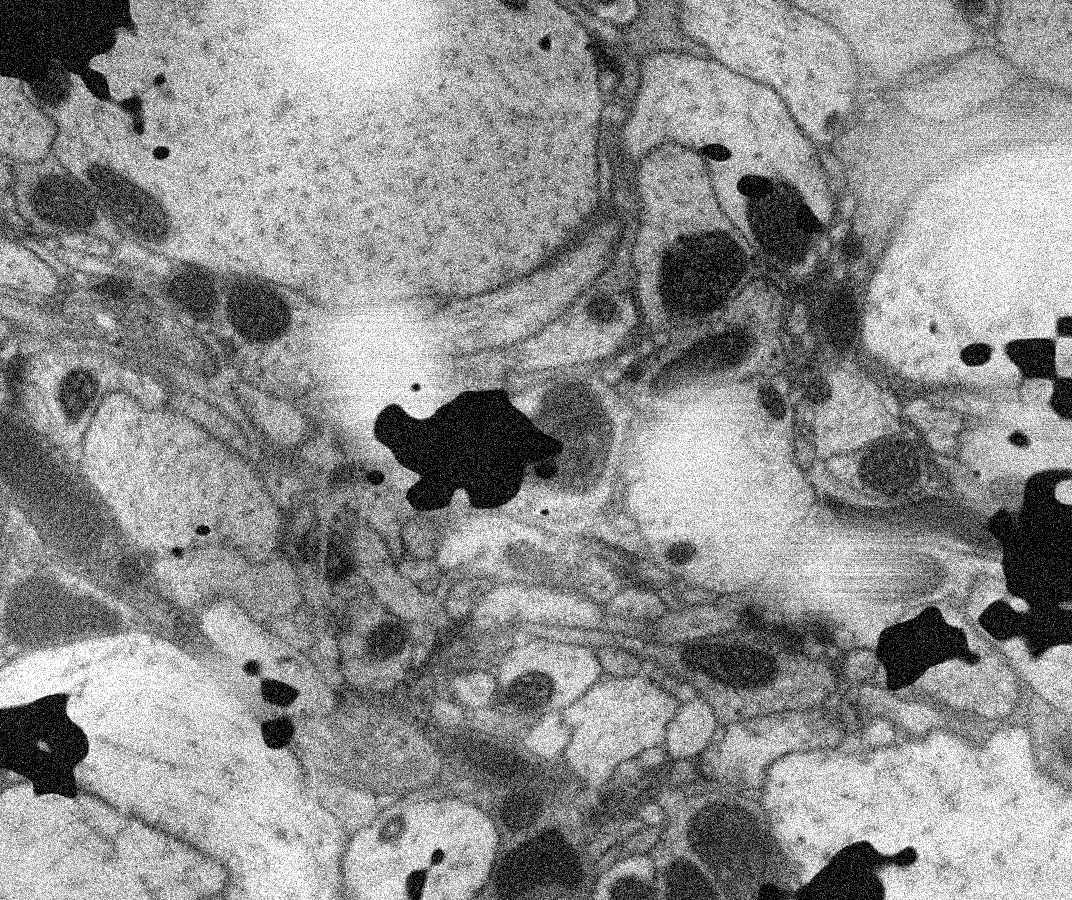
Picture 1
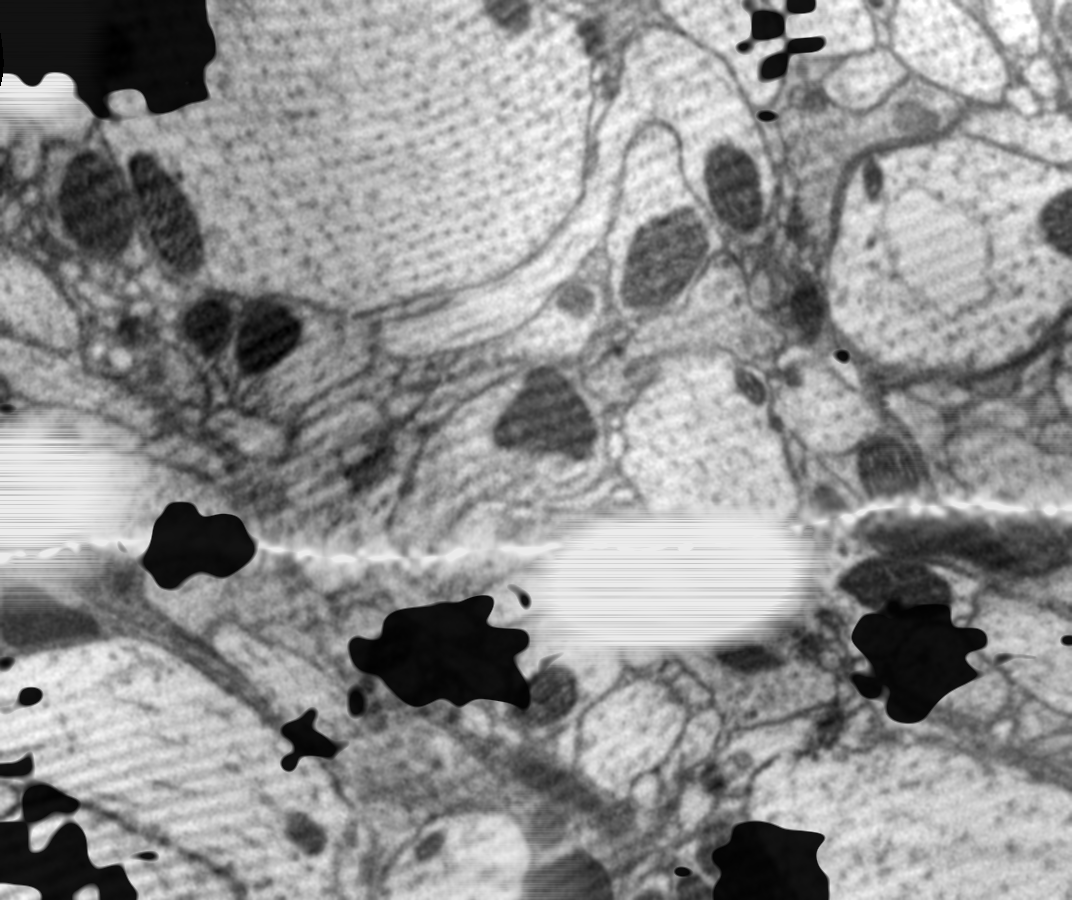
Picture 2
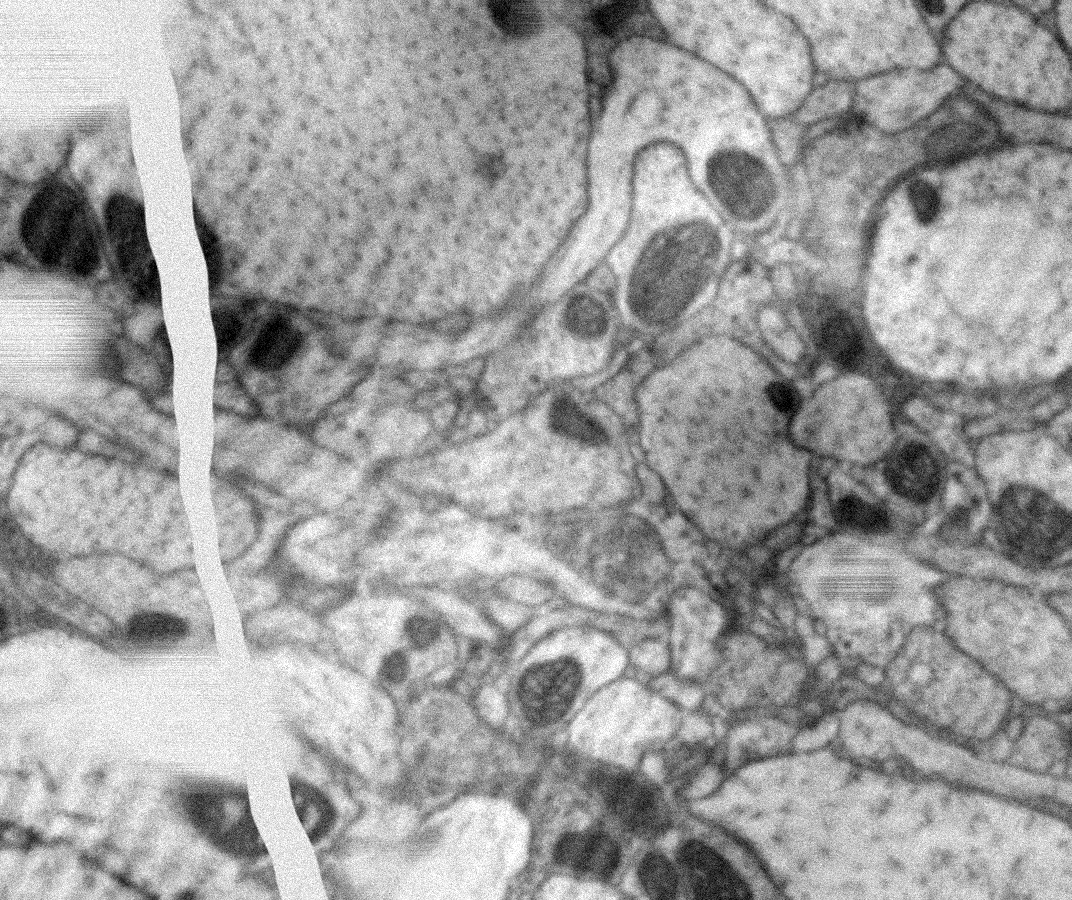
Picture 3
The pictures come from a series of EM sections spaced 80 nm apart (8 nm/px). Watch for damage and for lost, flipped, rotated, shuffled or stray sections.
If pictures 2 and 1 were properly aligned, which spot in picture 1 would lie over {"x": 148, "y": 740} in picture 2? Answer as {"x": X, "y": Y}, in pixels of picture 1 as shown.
{"x": 134, "y": 731}

